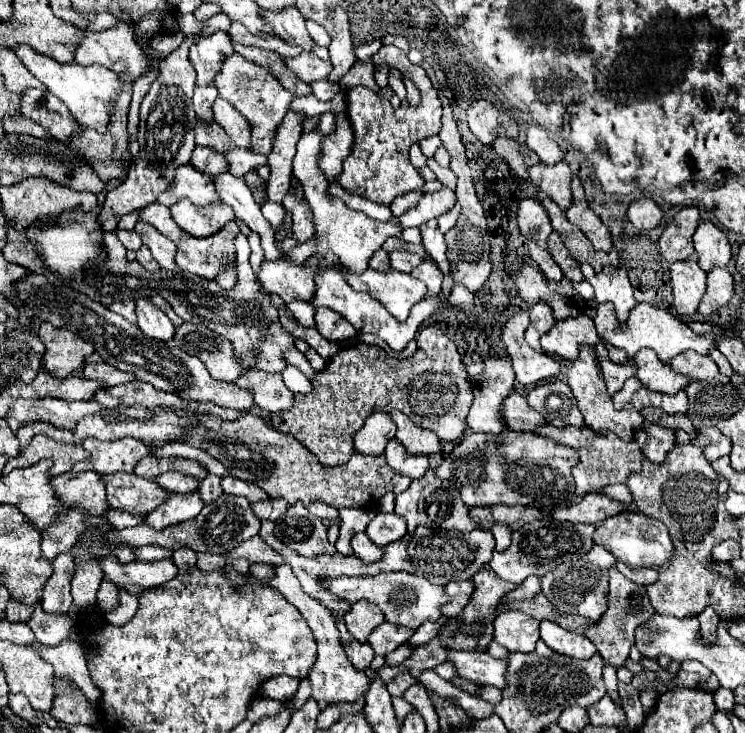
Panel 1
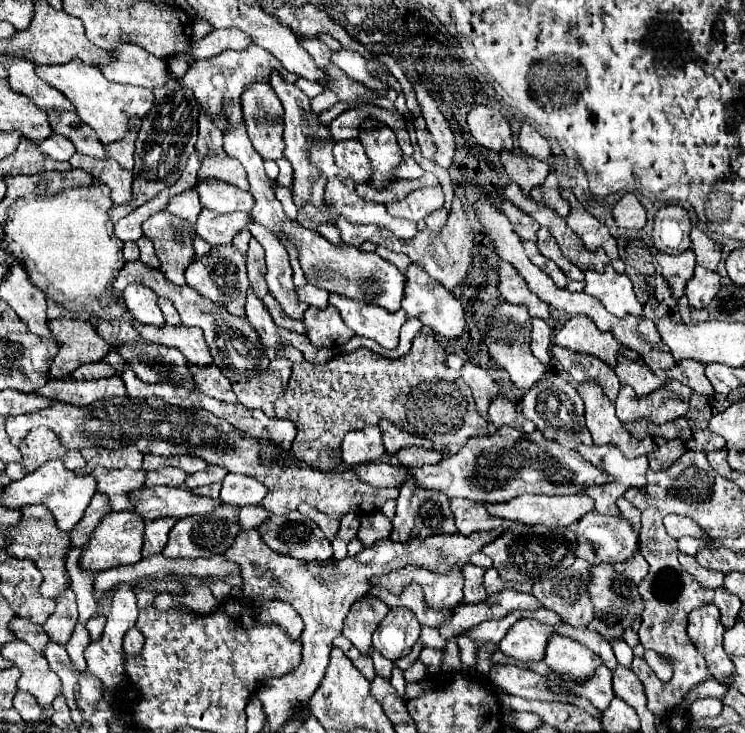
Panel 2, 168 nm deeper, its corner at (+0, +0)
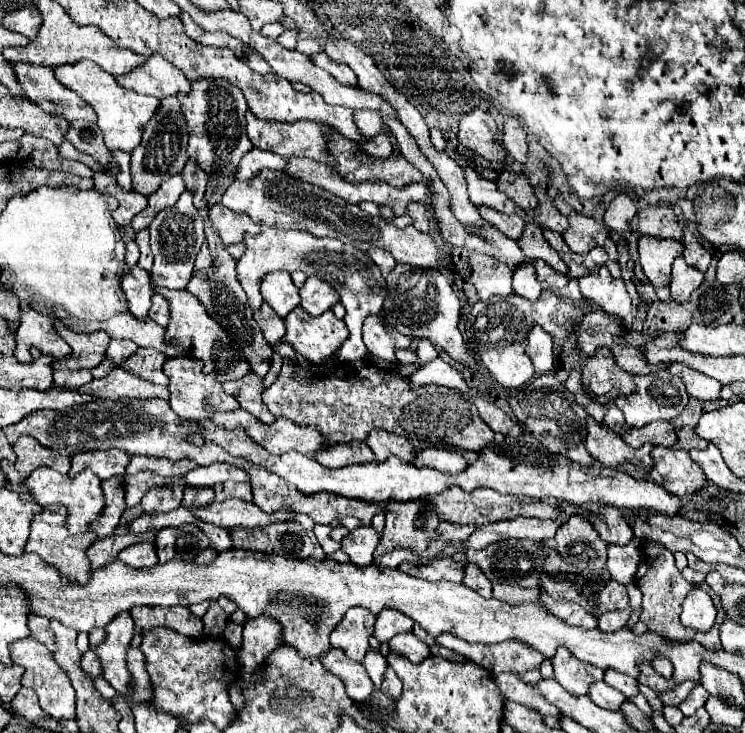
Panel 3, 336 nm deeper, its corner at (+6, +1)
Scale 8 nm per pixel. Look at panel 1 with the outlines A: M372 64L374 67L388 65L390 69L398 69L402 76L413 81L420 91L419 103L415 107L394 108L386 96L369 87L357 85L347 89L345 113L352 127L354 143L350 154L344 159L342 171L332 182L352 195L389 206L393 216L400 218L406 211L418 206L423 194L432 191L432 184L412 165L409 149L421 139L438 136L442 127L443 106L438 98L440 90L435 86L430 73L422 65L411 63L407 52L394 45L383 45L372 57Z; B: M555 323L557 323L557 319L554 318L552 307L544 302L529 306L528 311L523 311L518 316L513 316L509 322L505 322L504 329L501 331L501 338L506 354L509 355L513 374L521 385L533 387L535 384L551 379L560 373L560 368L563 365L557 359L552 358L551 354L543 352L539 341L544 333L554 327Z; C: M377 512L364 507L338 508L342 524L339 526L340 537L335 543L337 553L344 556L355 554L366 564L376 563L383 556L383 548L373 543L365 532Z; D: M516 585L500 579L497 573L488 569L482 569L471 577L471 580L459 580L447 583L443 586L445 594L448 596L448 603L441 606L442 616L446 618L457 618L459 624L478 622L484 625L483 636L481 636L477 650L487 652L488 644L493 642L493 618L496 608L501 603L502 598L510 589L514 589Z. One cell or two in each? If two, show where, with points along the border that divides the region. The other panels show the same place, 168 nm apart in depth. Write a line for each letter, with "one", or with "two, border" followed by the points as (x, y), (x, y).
A: two, border (426, 181), (421, 188), (405, 192), (388, 205)
B: two, border (528, 311), (528, 324), (524, 331), (524, 339), (533, 349), (542, 352)
C: two, border (364, 532), (360, 531), (350, 539), (354, 553)
D: two, border (471, 580), (473, 590), (460, 611), (458, 618)

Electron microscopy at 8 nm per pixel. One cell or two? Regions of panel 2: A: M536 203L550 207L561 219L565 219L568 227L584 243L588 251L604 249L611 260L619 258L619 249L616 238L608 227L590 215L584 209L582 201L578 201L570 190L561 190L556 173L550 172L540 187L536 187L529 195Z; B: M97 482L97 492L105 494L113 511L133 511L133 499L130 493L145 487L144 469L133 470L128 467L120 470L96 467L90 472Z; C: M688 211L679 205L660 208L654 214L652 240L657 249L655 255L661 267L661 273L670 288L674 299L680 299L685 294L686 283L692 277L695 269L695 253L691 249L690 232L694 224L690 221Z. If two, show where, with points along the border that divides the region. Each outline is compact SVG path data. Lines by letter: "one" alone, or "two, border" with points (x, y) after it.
A: two, border (561, 190), (560, 195), (570, 208), (566, 219)
B: one
C: two, border (690, 249), (675, 254), (657, 250)

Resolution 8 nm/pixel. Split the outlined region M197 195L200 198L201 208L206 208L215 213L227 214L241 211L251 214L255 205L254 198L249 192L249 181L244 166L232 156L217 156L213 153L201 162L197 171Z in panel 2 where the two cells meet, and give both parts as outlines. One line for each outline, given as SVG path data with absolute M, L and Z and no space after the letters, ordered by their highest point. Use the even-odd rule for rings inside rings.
M213 153L201 162L197 171L197 182L206 178L217 178L239 187L240 190L249 191L249 181L244 166L232 156L217 156Z
M206 178L196 182L196 188L201 208L215 213L227 214L241 211L251 214L255 205L249 191L240 190L239 187L217 178Z

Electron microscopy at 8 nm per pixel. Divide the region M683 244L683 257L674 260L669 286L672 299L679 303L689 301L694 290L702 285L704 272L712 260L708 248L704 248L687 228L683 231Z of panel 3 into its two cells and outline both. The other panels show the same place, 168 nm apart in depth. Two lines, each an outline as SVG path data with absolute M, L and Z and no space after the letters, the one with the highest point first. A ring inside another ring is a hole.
M684 228L683 231L683 244L683 257L687 265L694 266L694 268L701 270L703 273L706 272L712 260L708 248L704 248L698 238L687 228Z
M684 257L674 260L669 290L672 299L679 303L689 301L690 295L704 280L704 273L694 266L687 265Z

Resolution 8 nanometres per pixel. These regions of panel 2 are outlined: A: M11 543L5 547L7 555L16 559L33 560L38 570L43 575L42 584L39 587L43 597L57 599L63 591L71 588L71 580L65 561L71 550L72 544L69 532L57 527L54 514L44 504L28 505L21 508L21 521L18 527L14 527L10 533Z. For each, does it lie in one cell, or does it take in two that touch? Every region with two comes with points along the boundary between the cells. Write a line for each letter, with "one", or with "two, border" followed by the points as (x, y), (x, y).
A: one

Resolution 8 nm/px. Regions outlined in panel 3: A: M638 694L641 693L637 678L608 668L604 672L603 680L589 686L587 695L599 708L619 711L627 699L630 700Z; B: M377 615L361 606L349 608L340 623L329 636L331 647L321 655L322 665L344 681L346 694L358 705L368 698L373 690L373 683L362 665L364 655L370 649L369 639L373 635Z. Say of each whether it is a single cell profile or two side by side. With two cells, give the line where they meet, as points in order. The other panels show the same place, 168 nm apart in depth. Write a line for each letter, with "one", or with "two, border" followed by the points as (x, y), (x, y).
A: two, border (602, 680), (614, 687), (626, 699)
B: two, border (331, 647), (339, 647), (350, 658), (361, 663)

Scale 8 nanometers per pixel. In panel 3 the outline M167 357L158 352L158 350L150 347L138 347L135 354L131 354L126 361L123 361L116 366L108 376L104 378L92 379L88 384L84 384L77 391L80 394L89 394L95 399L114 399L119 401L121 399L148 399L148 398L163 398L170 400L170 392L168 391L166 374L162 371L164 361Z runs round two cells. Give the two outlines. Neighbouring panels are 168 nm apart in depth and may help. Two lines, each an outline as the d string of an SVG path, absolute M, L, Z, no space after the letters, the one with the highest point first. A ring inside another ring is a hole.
M138 347L135 354L131 354L119 367L127 374L135 374L154 385L167 387L169 379L162 371L166 359L162 352L154 348Z
M116 366L108 376L104 378L92 379L88 384L84 384L77 391L80 394L89 394L95 399L148 399L163 398L170 400L170 392L167 387L157 386L146 379L127 374Z

